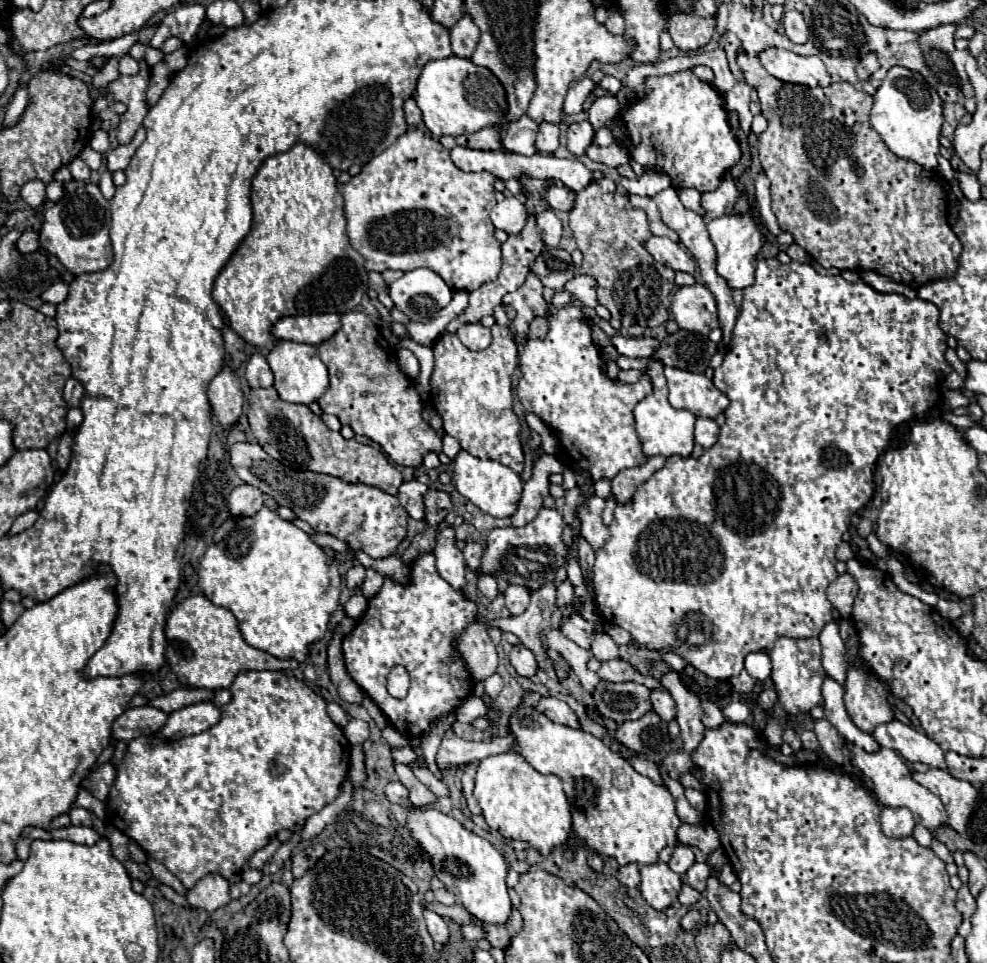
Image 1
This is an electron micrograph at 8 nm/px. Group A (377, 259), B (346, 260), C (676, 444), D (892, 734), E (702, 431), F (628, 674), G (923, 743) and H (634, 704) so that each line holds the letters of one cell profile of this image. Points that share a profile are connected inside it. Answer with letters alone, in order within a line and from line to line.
A
B
C
D G
E
F
H

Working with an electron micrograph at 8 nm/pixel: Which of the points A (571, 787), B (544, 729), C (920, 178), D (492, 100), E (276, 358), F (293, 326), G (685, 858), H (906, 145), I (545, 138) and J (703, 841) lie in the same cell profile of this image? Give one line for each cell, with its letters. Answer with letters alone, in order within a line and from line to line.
A B
C
D
E
F
G
H
I
J

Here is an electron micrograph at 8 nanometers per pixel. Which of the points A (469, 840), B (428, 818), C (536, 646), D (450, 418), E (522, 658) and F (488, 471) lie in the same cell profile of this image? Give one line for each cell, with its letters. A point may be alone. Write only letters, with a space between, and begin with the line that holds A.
A B
C
D
E
F

